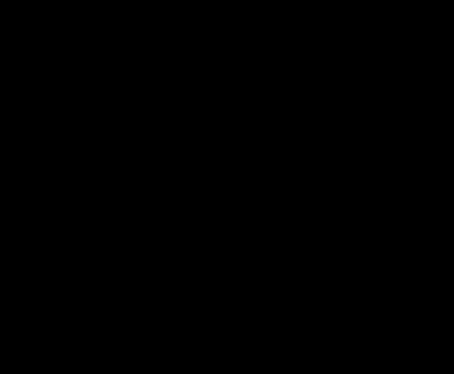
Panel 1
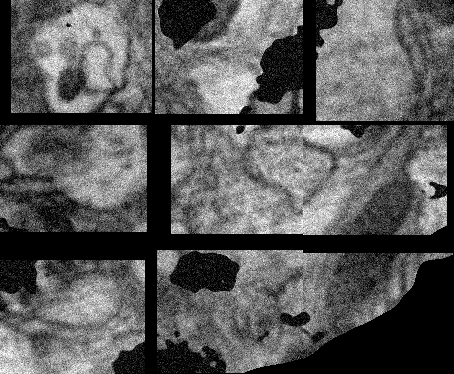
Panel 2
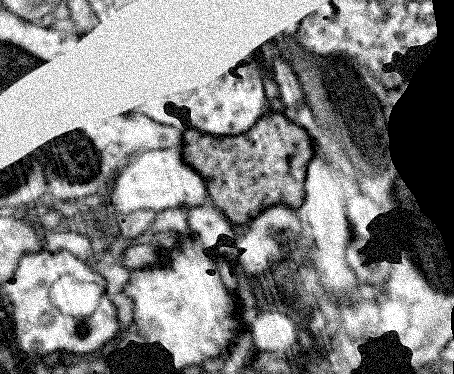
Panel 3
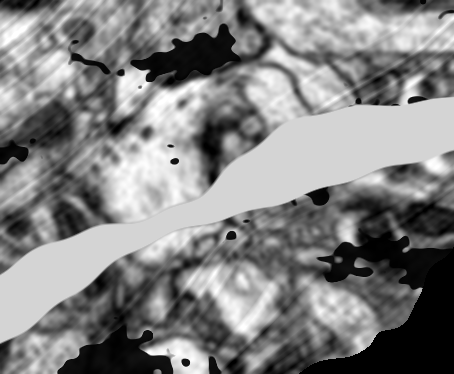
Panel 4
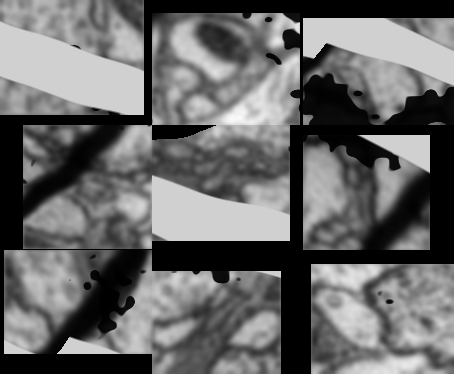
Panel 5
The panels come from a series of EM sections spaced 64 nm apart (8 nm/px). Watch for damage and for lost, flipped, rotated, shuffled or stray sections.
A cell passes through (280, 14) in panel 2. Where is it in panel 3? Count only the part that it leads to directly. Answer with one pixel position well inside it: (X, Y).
(84, 20)

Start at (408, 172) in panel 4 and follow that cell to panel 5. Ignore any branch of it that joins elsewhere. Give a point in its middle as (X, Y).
(179, 79)

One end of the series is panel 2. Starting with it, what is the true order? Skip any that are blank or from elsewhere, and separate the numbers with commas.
2, 3, 5, 4

